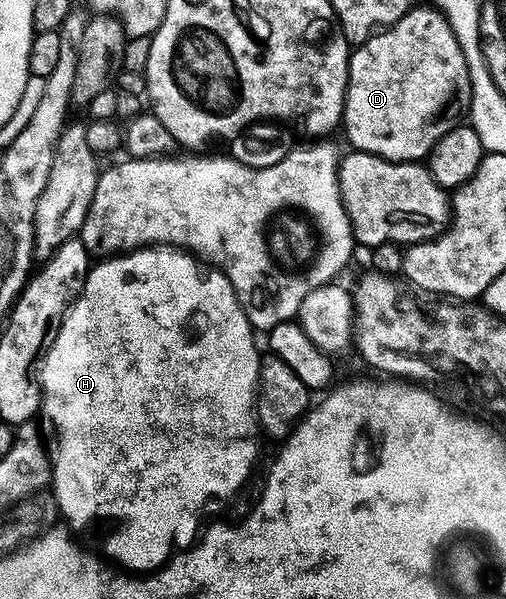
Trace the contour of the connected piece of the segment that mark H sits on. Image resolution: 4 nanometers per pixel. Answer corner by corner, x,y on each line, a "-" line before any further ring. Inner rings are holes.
157,245
104,257
99,262
97,267
95,264
89,270
79,297
64,315
62,325
38,367
42,415
52,422
56,430
56,447
54,443
51,452
50,490
56,495
59,514
72,523
84,523
87,519
117,519
120,528
110,532
104,543
104,551
109,555
107,558
125,572
151,573
160,570
177,549
193,546
202,527
200,518
204,511
216,511
223,503
230,502
247,481
252,462
256,459
256,392
260,382
262,351
256,348
252,322
246,317
228,278
197,256
183,249
-
180,331
189,332
191,337
184,339

